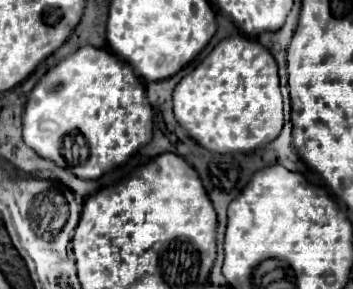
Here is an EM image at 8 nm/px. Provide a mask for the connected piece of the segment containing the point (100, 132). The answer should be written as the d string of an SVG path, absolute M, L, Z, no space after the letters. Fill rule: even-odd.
M90 45L80 47L74 55L62 59L54 69L50 69L32 89L28 103L26 103L24 117L22 117L24 143L30 149L34 149L40 157L50 159L56 165L70 169L80 179L100 179L104 173L122 165L136 149L150 143L152 139L152 107L146 99L146 85L138 77L134 83L134 77L136 75L132 67L126 65L126 61L118 59L116 55L108 53L106 49L96 49ZM74 129L78 129L84 135L86 145L90 149L90 157L84 165L68 167L60 149L62 149L62 137Z

